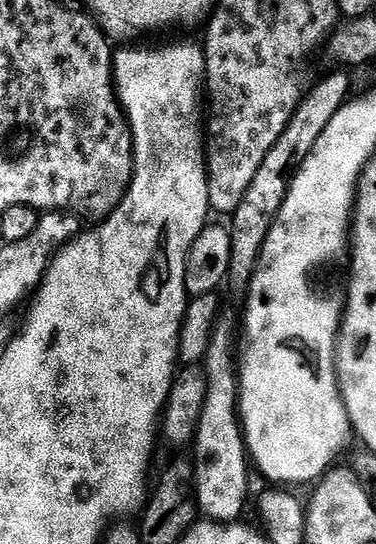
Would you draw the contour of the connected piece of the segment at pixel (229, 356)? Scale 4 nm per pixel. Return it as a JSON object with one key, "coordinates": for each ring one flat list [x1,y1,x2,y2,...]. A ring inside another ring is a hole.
{"coordinates":[[226,310,219,313,204,357,206,372,206,400,198,417,194,451,196,464,195,495,201,513,216,522,239,521,250,488,250,460,240,419,240,382,236,369,236,356,232,350,236,320]]}

